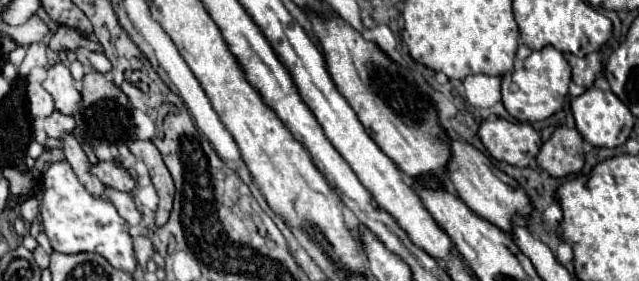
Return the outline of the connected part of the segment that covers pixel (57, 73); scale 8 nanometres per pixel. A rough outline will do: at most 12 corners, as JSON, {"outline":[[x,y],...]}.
{"outline":[[66,65],[48,67],[42,85],[62,115],[78,111],[82,95]]}

